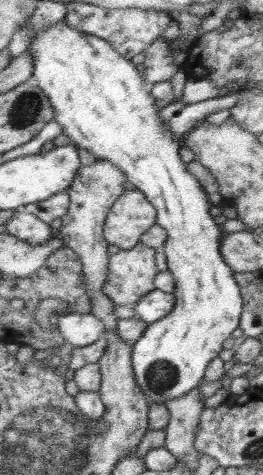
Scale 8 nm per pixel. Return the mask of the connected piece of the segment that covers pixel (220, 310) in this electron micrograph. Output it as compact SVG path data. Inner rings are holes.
M64 20L44 28L44 32L32 38L27 50L32 53L32 76L50 99L54 121L60 124L63 134L71 142L74 140L77 147L120 168L126 181L136 186L152 203L157 213L157 224L167 233L161 251L166 256L167 272L172 274L176 282L172 292L176 303L167 316L146 325L140 339L132 344L132 368L136 383L149 402L166 404L166 400L178 398L202 384L208 363L218 356L224 340L230 338L239 327L244 301L232 268L229 268L220 253L220 239L225 233L210 214L212 204L203 185L180 159L178 152L182 137L174 135L158 115L160 103L151 95L151 84L143 79L131 60L120 56L106 40L70 28Z

